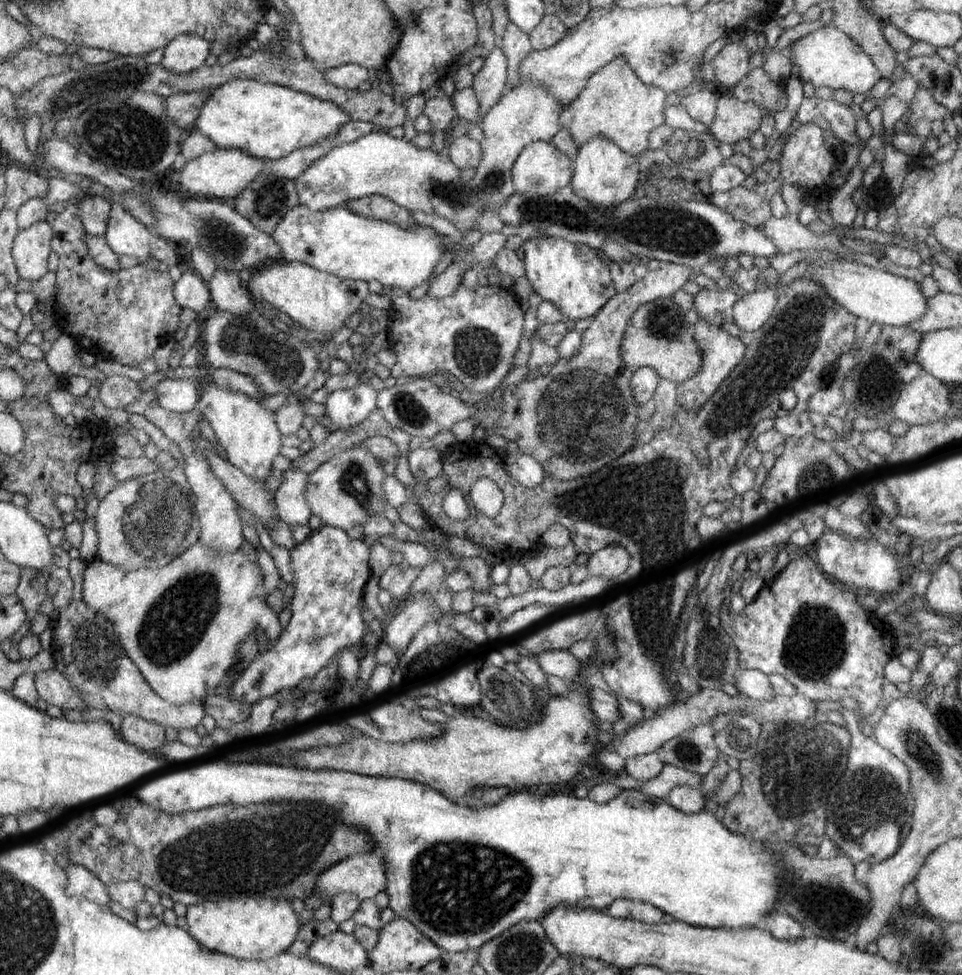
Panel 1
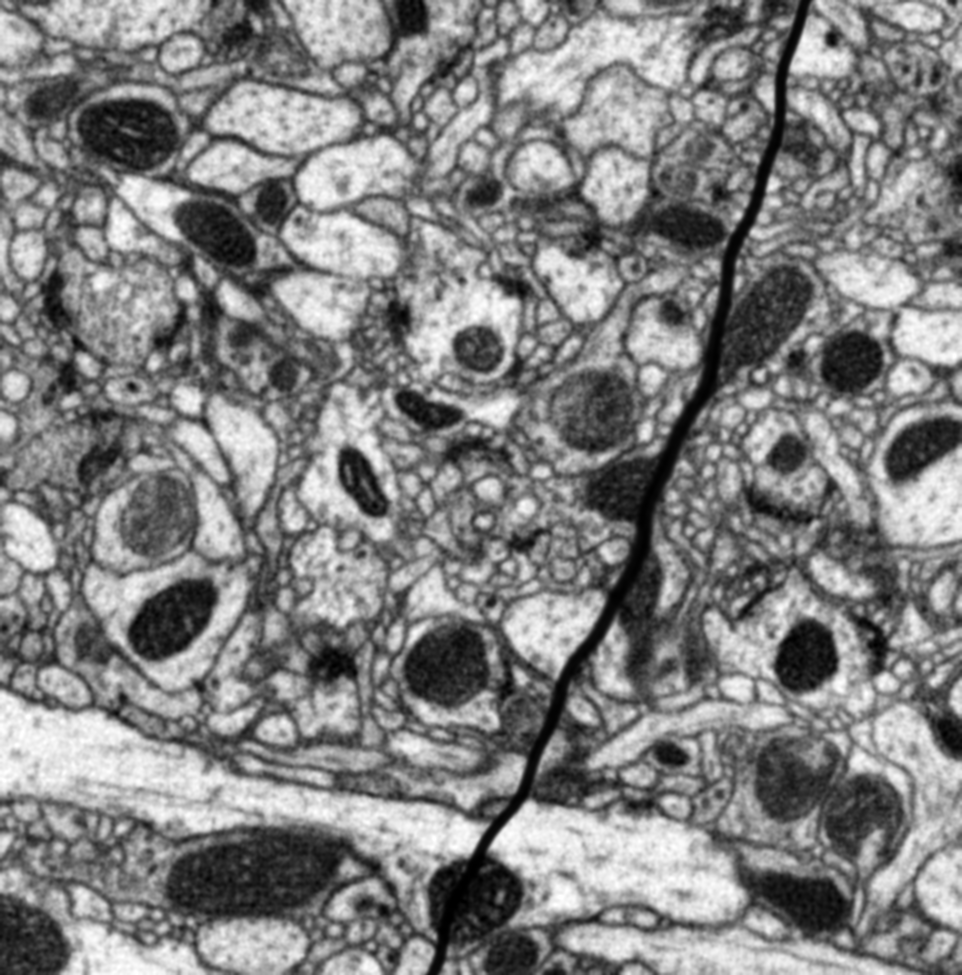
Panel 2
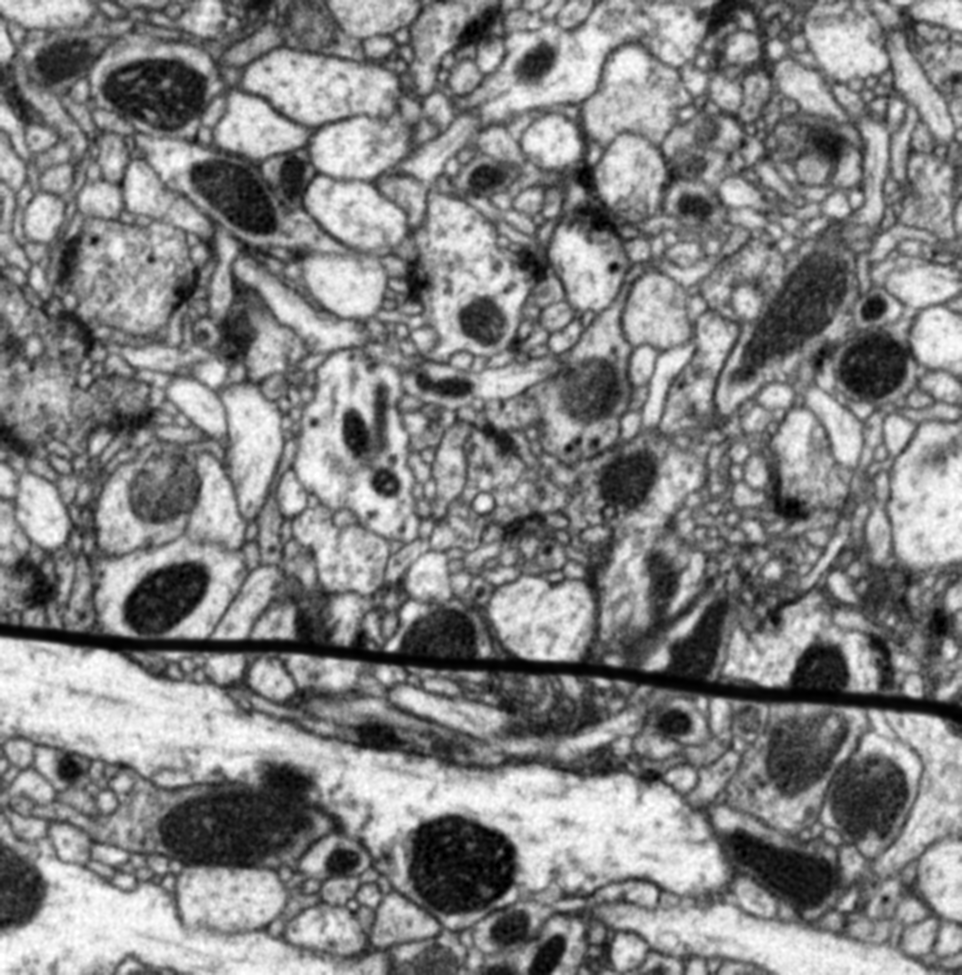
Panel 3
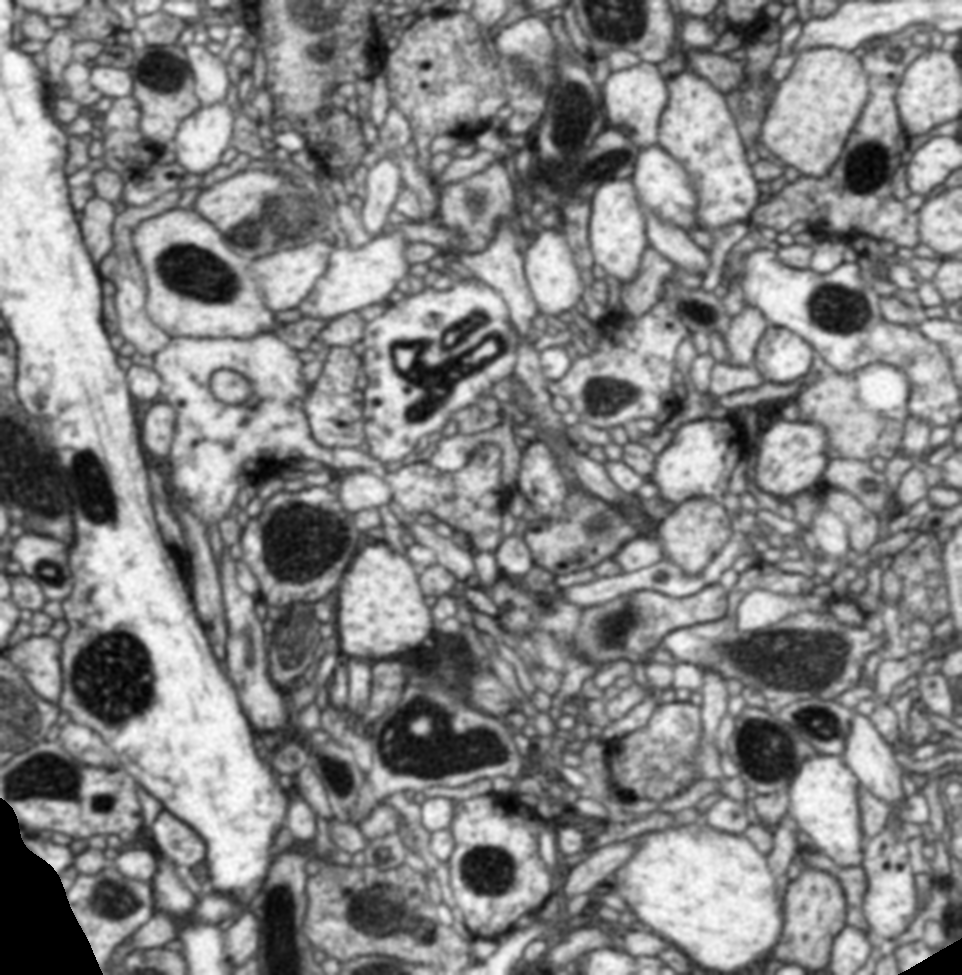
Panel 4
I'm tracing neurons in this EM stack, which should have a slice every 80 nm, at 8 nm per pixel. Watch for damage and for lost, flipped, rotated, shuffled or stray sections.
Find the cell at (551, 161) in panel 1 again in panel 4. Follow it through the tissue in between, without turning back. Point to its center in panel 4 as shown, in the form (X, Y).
(782, 359)

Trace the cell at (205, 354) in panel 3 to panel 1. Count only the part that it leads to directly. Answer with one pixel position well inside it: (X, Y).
(116, 393)

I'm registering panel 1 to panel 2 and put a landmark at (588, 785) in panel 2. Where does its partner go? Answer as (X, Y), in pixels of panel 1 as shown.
(596, 777)

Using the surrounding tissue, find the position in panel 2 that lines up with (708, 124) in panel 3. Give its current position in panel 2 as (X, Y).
(693, 144)

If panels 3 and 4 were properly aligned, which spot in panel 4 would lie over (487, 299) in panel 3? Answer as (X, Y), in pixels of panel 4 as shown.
(620, 393)

